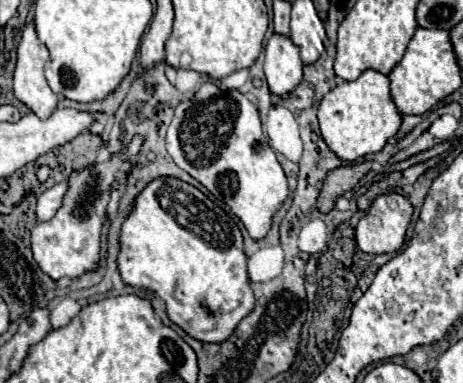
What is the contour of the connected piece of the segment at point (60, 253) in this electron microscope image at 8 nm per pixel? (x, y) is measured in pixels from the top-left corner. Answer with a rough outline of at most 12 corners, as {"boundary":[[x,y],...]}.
{"boundary":[[142,138],[74,172],[64,206],[32,230],[52,280],[92,270],[118,168]]}

